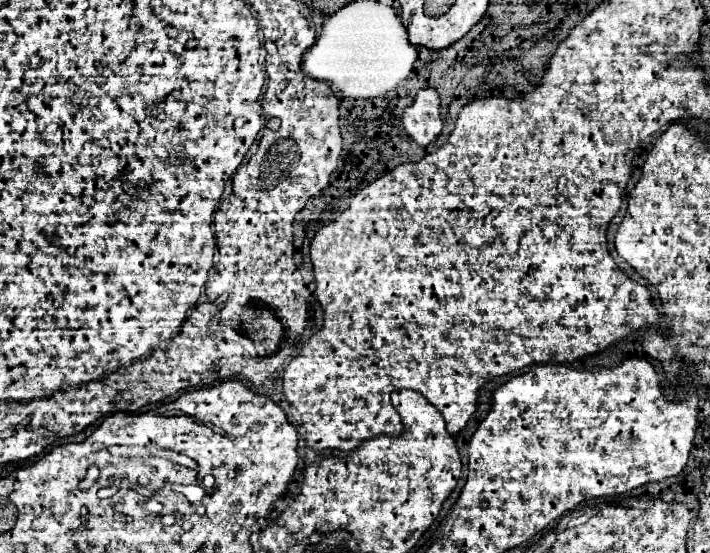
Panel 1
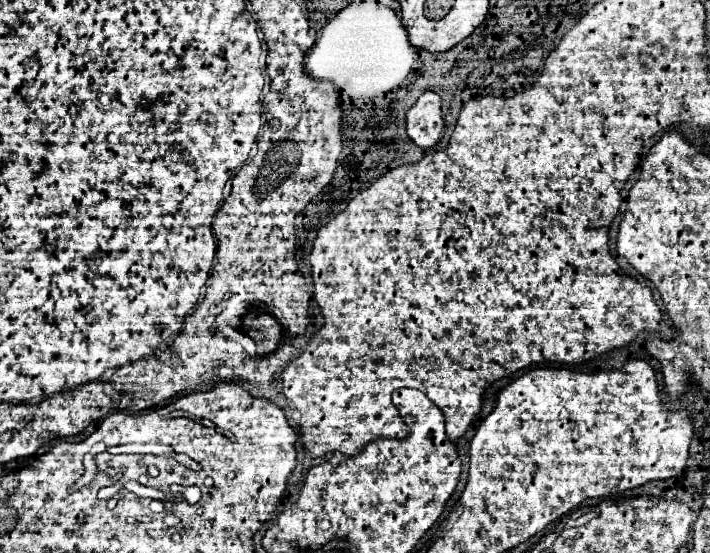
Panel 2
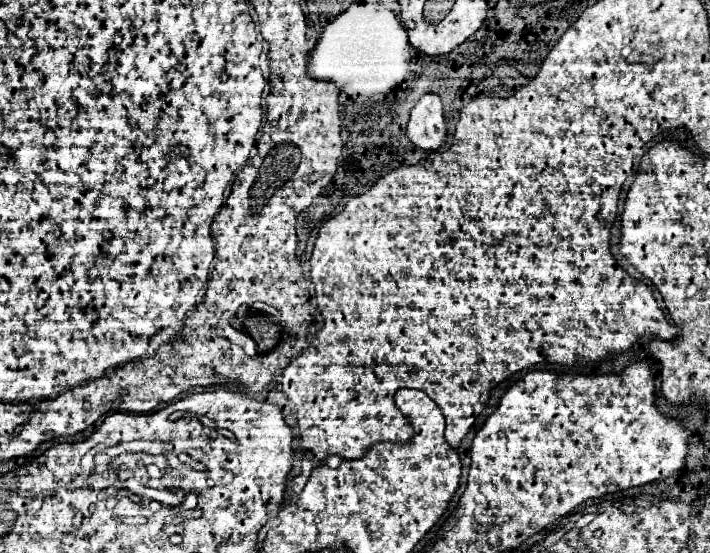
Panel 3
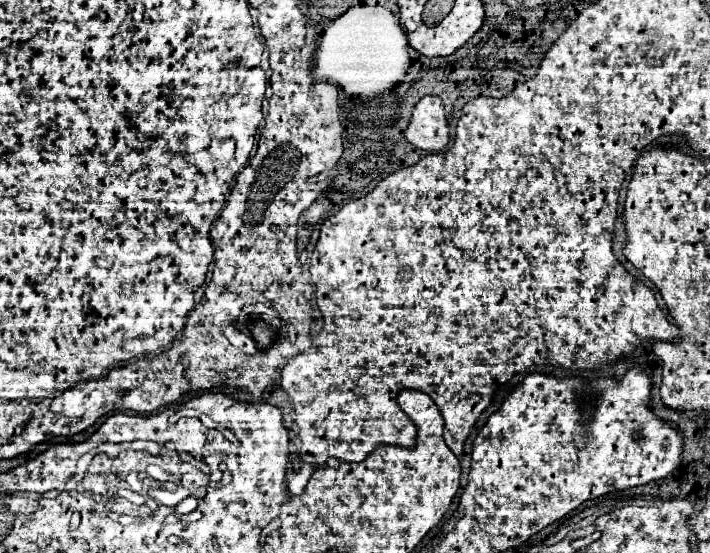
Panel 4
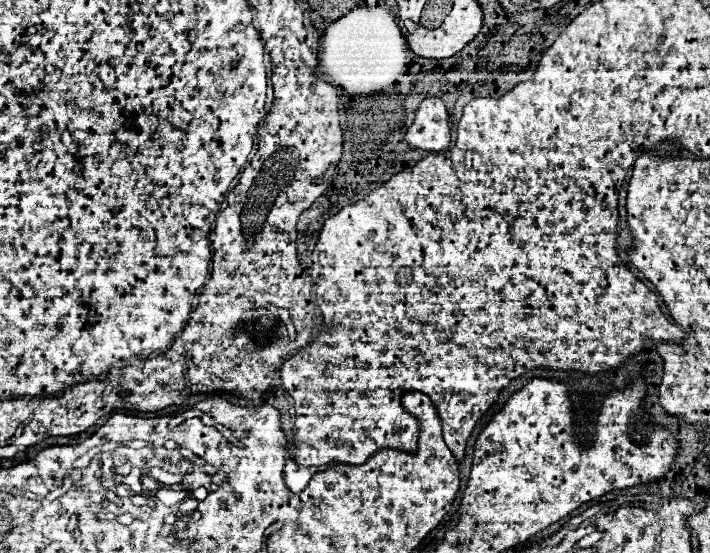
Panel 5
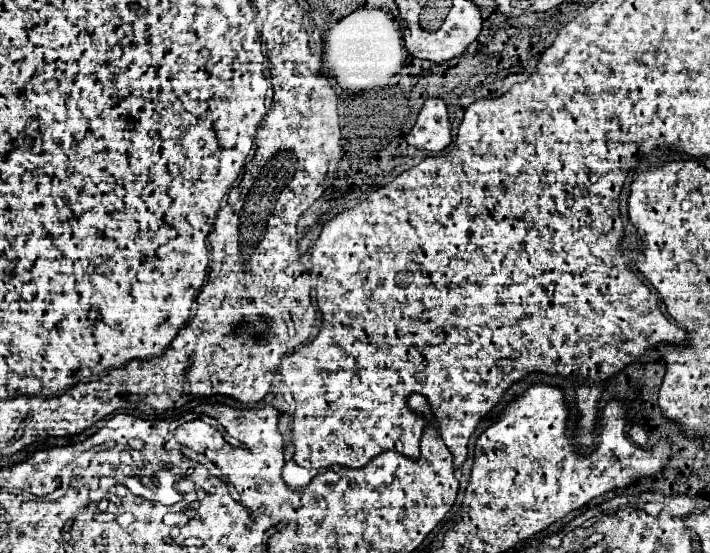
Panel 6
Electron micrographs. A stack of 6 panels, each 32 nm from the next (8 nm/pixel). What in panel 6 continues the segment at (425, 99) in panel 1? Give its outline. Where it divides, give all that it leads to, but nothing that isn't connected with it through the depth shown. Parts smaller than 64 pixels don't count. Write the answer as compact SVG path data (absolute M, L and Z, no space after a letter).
M428 98L418 112L414 128L408 132L406 142L428 152L442 152L452 142L446 104L440 98Z

